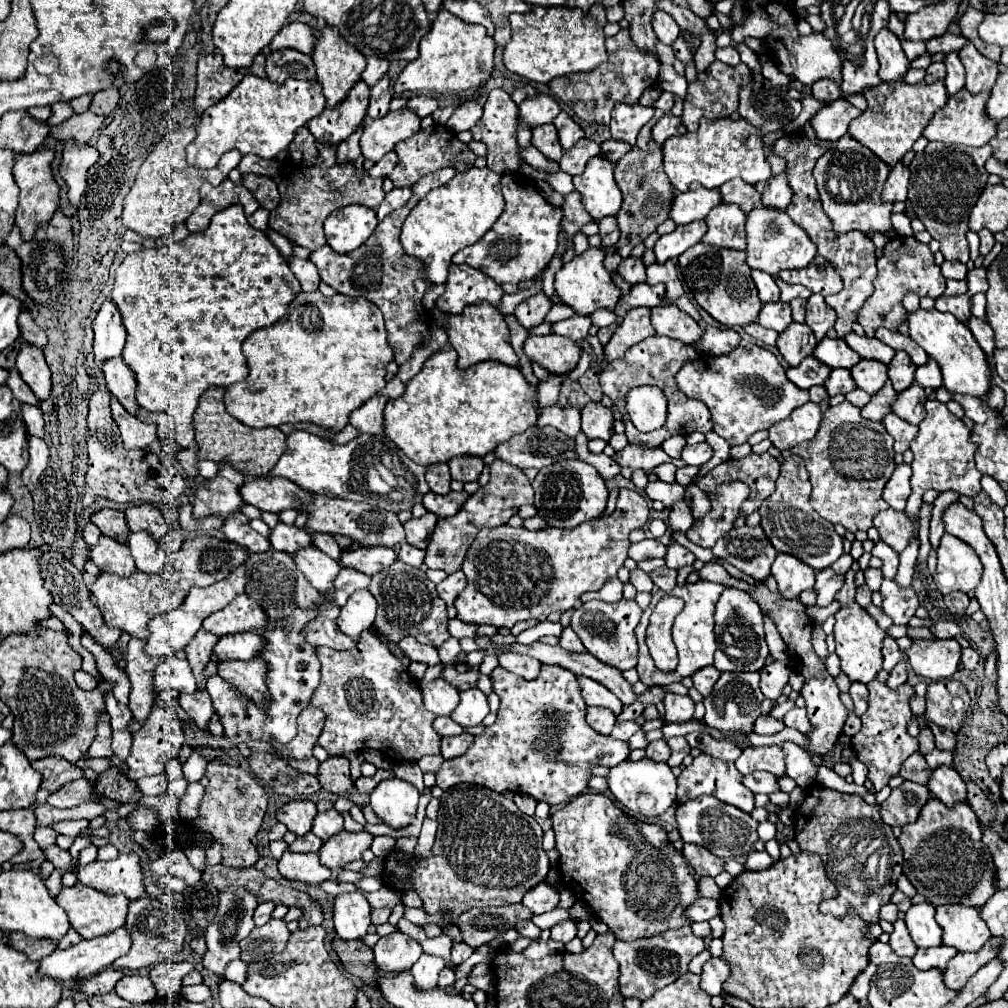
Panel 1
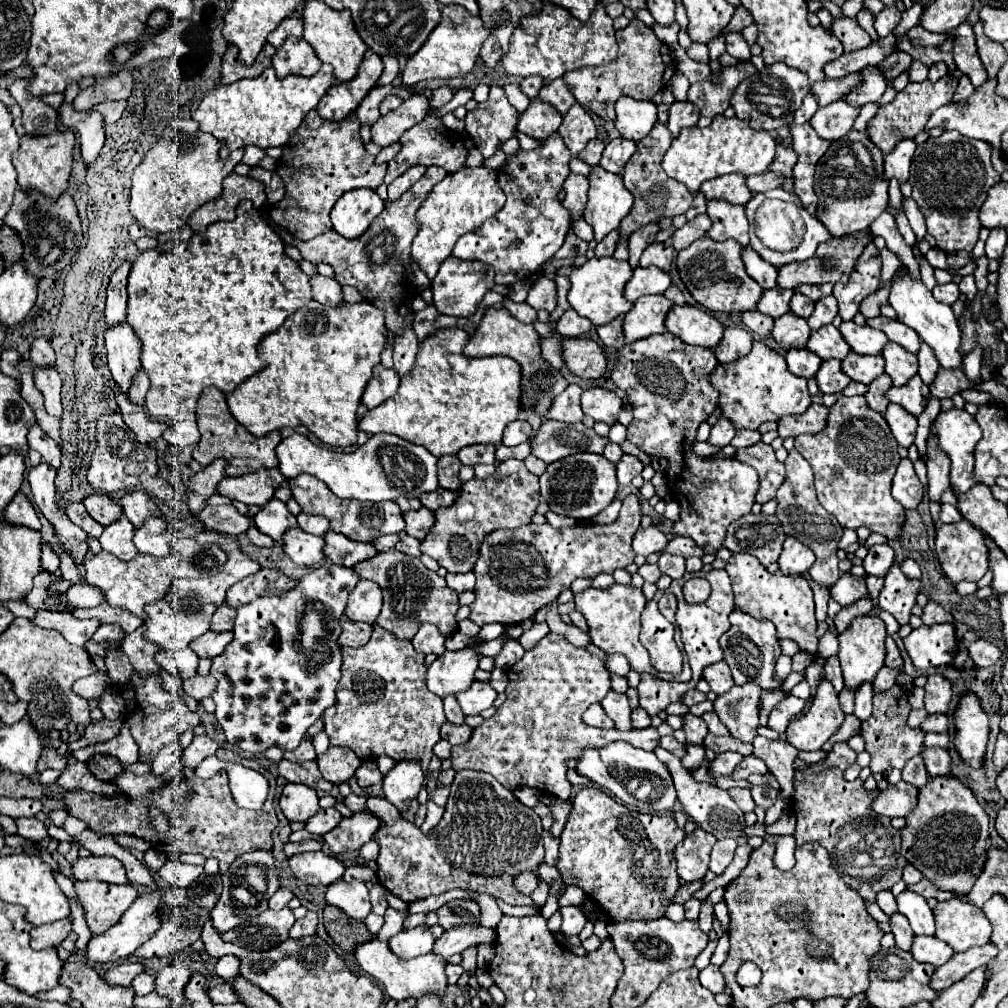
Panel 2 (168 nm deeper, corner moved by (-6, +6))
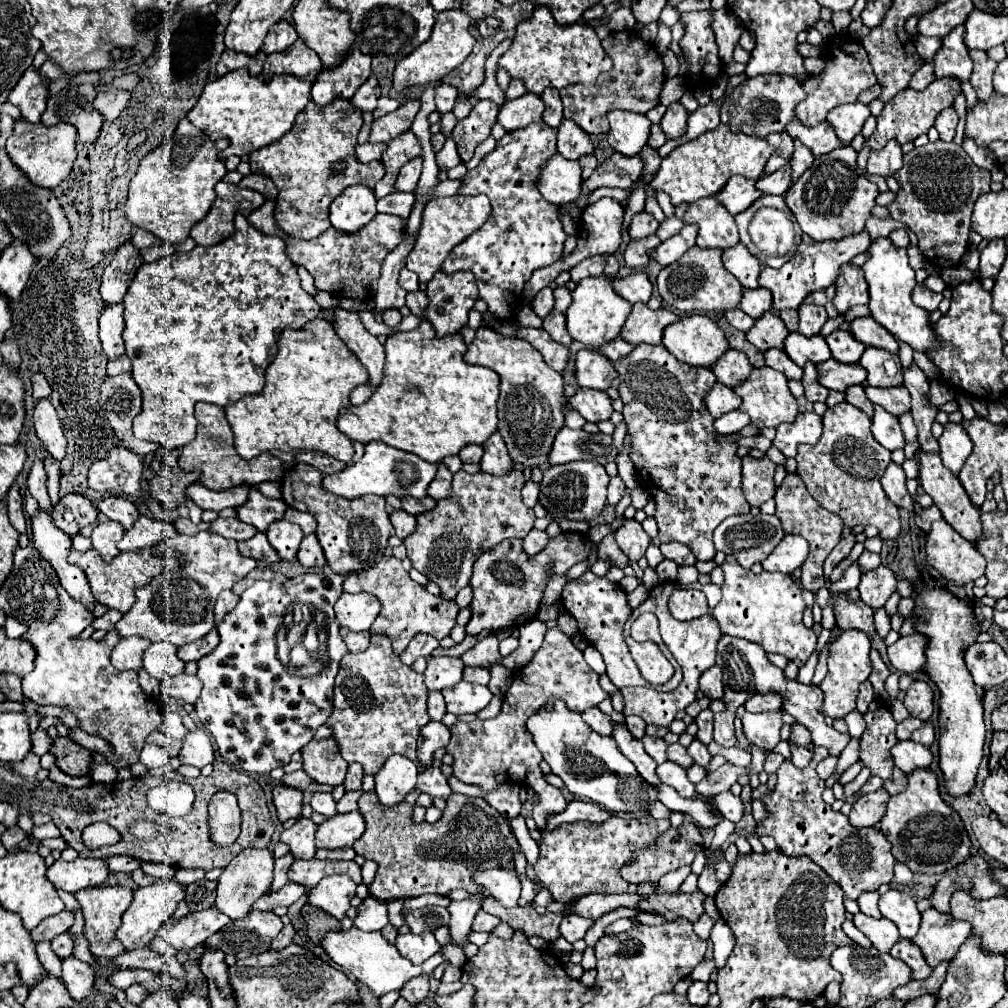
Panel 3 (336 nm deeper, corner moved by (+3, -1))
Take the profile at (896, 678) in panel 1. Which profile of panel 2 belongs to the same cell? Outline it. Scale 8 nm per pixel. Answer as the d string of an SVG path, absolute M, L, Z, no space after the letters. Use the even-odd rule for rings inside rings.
M882 667L876 675L876 679L872 681L872 687L874 687L874 693L882 693L884 689L890 689L898 677L898 669L888 669L888 667Z

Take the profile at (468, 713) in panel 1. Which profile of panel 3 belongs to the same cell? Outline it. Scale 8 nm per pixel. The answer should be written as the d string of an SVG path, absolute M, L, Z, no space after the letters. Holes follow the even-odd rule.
M461 680L457 686L443 690L445 702L447 702L447 712L461 716L461 714L477 714L479 710L483 710L489 700L491 700L491 690L487 686L481 684L471 684Z

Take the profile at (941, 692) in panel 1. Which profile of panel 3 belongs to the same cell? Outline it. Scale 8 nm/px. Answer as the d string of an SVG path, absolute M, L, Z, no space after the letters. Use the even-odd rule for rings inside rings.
M913 682L905 696L905 708L919 720L929 720L933 714L933 690L927 682Z

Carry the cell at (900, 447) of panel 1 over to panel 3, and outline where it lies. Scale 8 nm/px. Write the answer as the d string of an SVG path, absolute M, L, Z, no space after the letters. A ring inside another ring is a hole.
M875 406L875 414L871 422L873 422L871 432L881 446L885 446L887 450L899 450L905 446L905 438L903 438L899 420L891 416L889 412L885 412L881 406Z

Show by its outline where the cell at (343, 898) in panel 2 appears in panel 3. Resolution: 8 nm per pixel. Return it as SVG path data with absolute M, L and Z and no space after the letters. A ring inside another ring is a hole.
M343 874L327 876L309 892L309 904L325 910L337 920L343 920L345 912L351 908L351 898L355 896L355 888L357 884L349 876Z

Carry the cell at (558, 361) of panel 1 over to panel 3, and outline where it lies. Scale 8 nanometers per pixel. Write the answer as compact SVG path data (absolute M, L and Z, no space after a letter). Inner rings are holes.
M579 350L575 354L575 380L583 388L607 390L617 378L613 362L597 350Z

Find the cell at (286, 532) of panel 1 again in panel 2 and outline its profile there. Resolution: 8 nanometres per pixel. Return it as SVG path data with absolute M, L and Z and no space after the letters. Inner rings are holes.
M272 497L256 515L254 515L254 523L256 527L270 535L276 543L282 543L282 537L284 537L284 529L292 527L292 525L298 525L296 523L296 517L288 511L286 503Z

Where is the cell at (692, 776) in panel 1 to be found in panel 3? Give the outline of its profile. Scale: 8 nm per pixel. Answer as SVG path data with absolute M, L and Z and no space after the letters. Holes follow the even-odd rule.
M723 792L715 796L717 810L731 822L739 822L743 818L743 802L739 796L733 796L731 792Z

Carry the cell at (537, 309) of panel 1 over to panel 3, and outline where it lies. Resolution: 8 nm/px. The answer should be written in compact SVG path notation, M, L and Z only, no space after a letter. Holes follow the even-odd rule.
M549 286L543 288L531 302L531 308L539 318L545 318L553 310L553 290Z

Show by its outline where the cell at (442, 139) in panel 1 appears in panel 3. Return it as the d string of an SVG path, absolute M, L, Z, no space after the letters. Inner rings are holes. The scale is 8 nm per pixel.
M411 130L403 132L401 136L393 138L387 144L387 150L383 152L383 158L381 158L381 162L385 166L385 176L375 186L375 196L377 198L383 198L383 196L393 192L393 184L395 184L395 178L397 178L401 166L407 164L409 160L413 160L415 156L421 156L421 144Z

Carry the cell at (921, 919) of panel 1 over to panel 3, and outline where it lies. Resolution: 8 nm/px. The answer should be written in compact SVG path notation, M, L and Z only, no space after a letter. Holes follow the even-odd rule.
M889 890L887 894L881 896L879 910L887 920L897 924L901 938L913 938L919 932L921 914L915 906L915 900L909 894L899 890Z

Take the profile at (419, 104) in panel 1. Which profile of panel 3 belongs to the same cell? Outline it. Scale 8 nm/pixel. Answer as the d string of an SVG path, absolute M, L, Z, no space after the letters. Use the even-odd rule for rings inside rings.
M439 84L435 88L435 106L437 106L437 112L449 112L453 110L455 106L455 98L457 98L459 90L455 86L449 86L449 84Z

